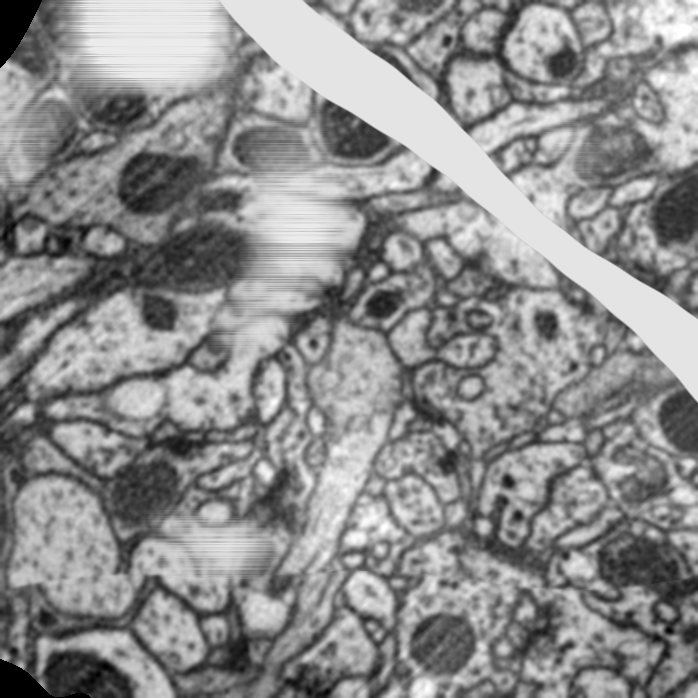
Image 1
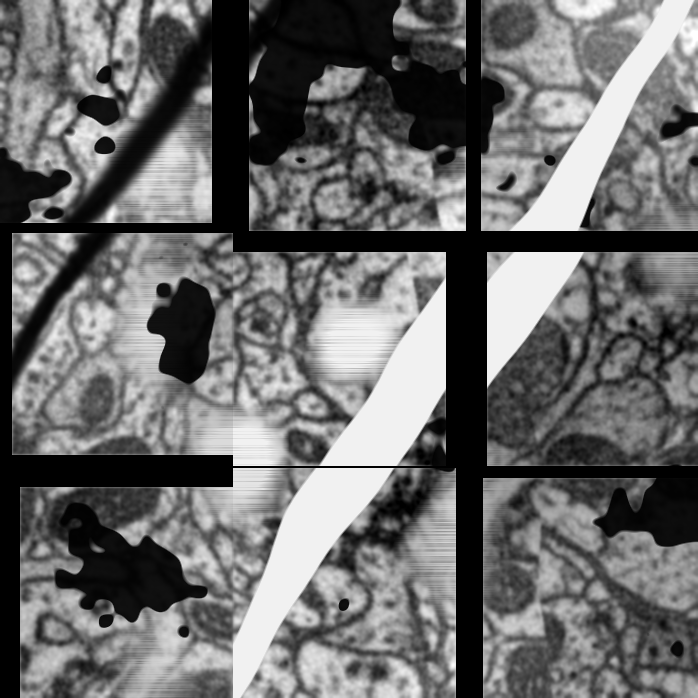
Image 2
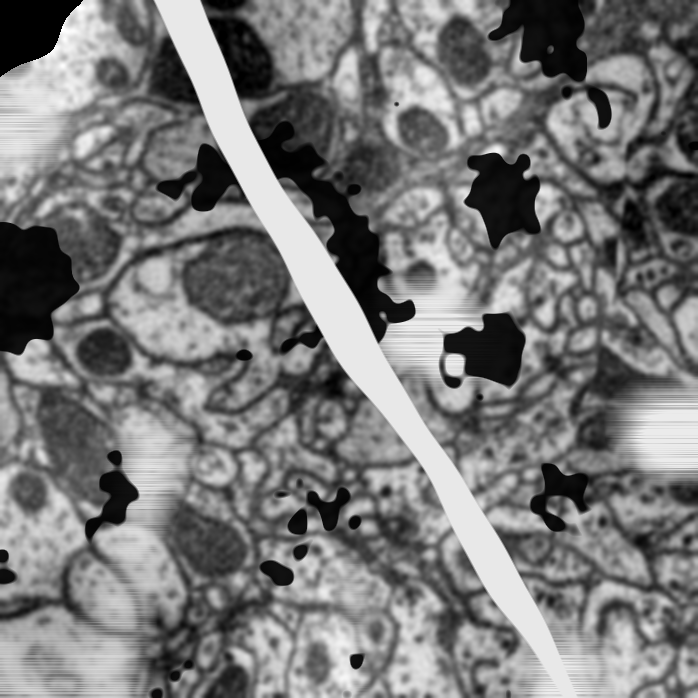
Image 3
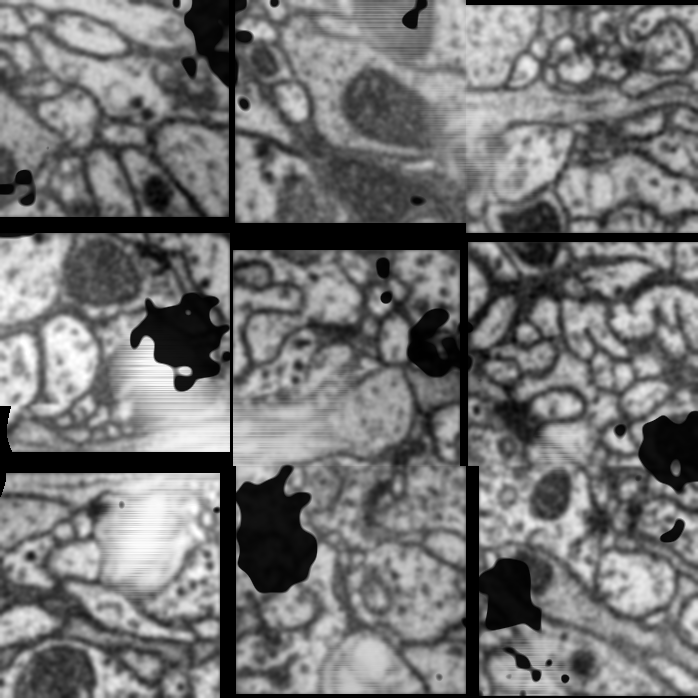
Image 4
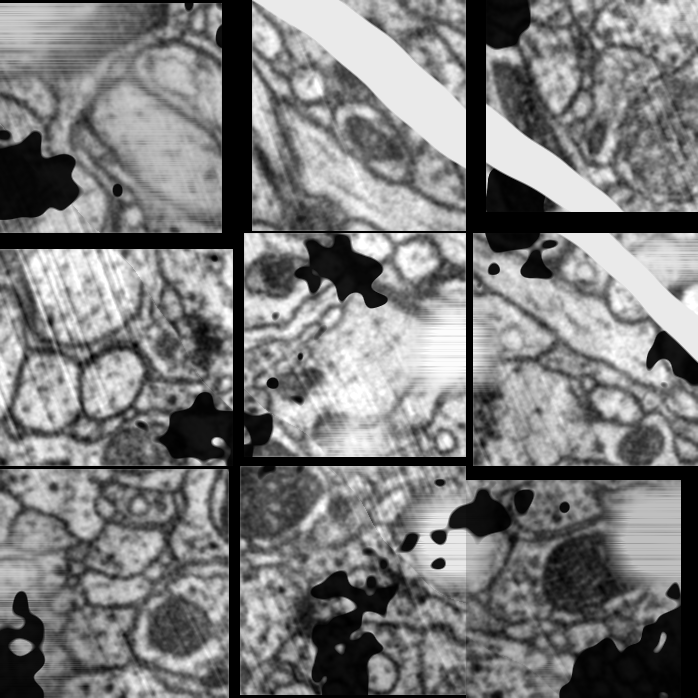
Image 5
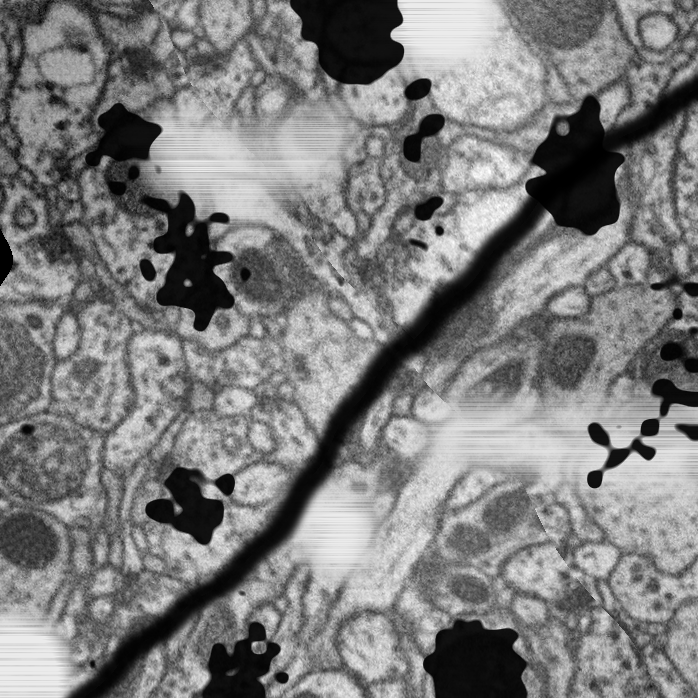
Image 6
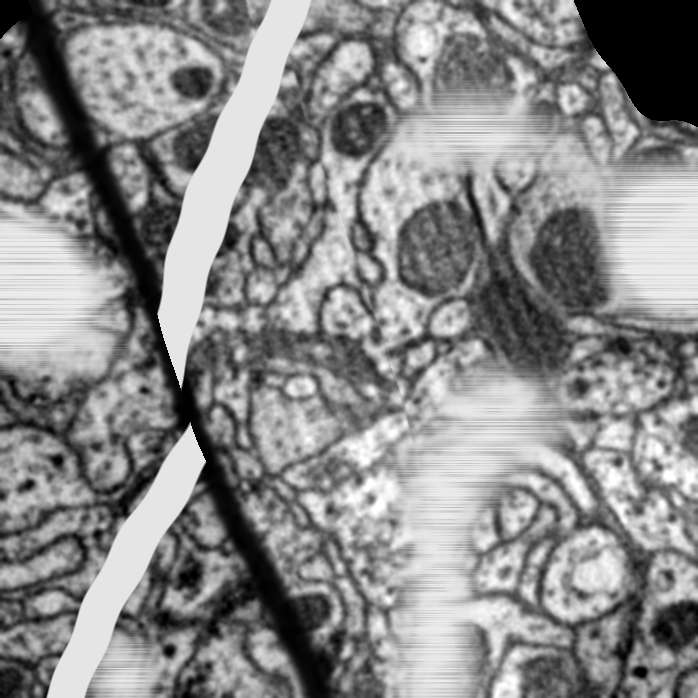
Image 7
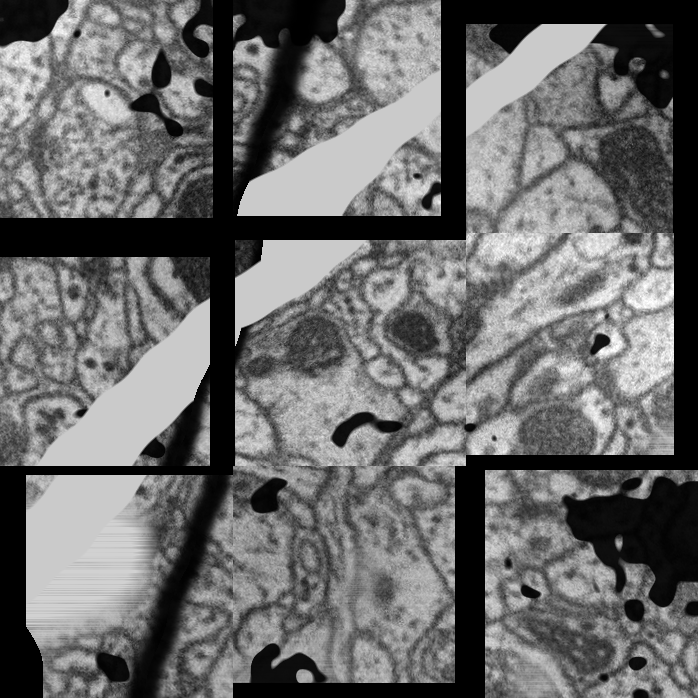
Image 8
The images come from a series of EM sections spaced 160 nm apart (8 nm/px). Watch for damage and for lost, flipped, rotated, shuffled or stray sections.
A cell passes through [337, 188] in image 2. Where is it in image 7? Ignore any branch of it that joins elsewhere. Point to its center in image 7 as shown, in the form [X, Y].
[262, 287]

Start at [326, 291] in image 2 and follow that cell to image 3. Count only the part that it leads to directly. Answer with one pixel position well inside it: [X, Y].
[97, 349]

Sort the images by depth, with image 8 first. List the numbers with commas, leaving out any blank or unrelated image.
8, 5, 6, 1, 4, 7, 3, 2

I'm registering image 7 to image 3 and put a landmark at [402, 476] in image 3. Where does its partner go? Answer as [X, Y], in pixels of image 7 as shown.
[234, 459]

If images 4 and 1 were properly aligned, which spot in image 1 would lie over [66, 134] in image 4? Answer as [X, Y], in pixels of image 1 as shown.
[3, 436]

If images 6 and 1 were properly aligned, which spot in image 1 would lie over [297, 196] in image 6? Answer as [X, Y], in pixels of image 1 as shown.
[285, 521]

